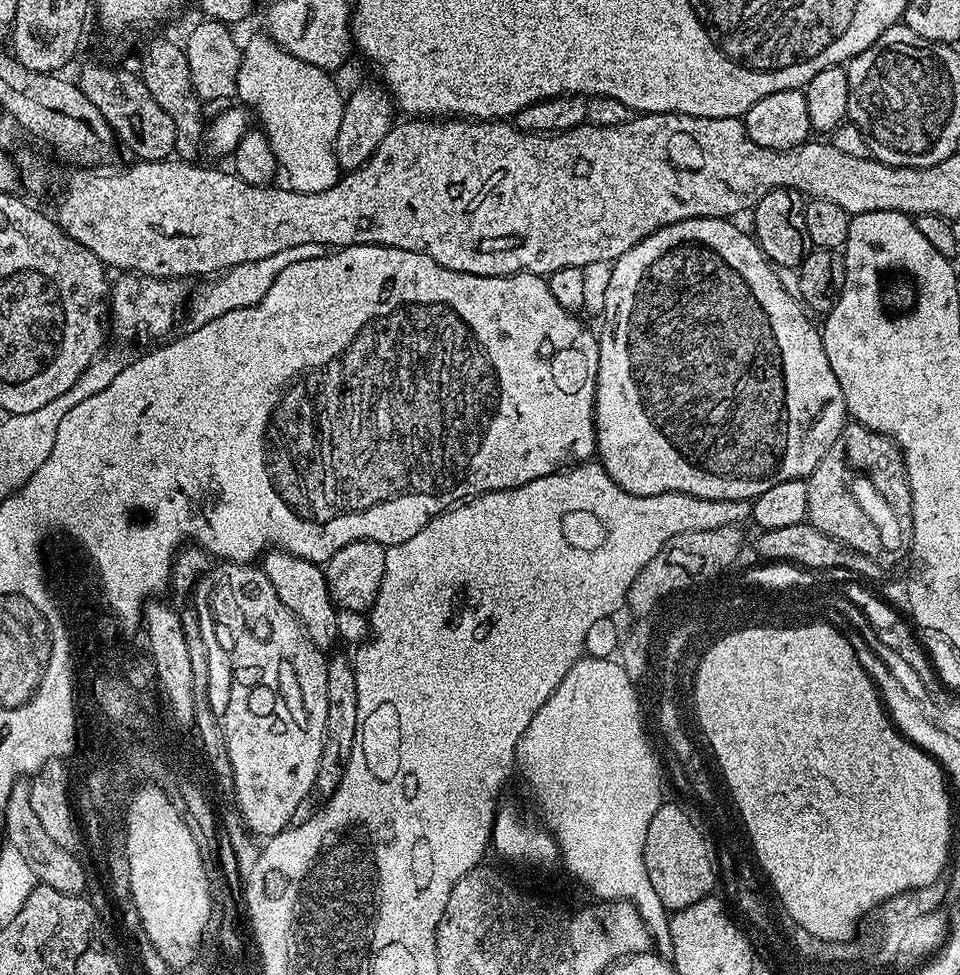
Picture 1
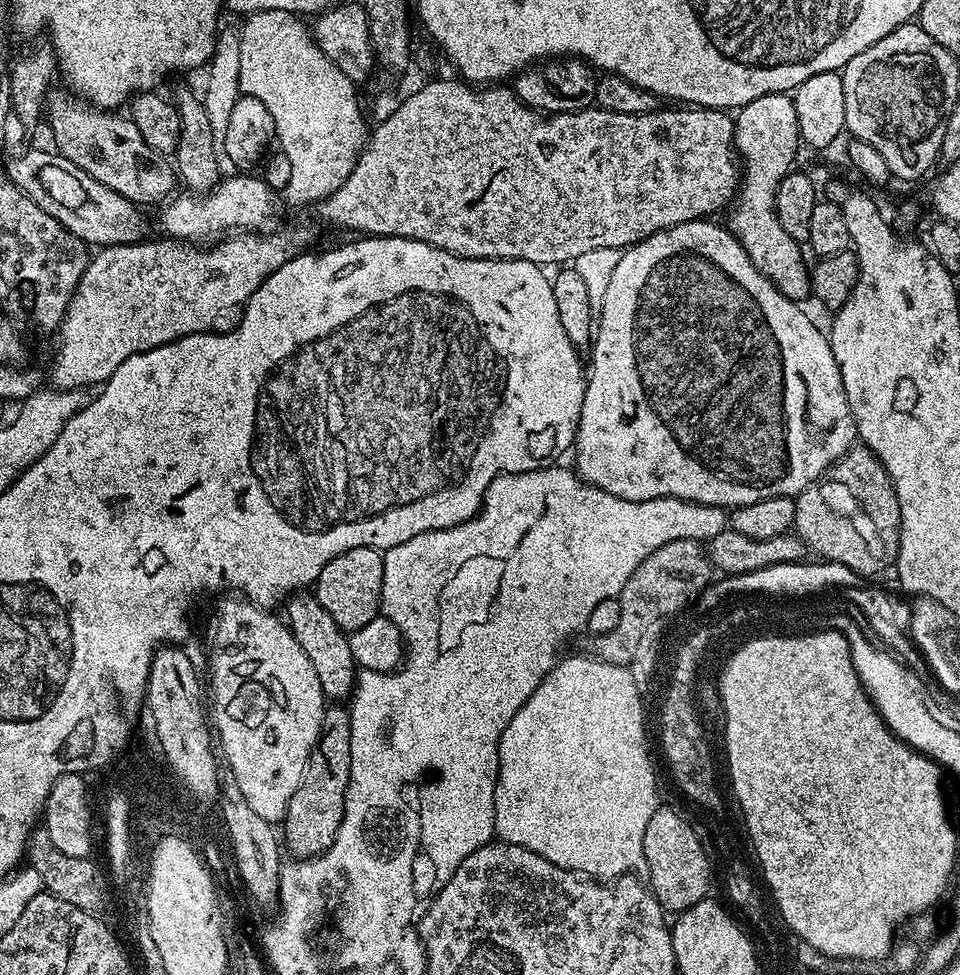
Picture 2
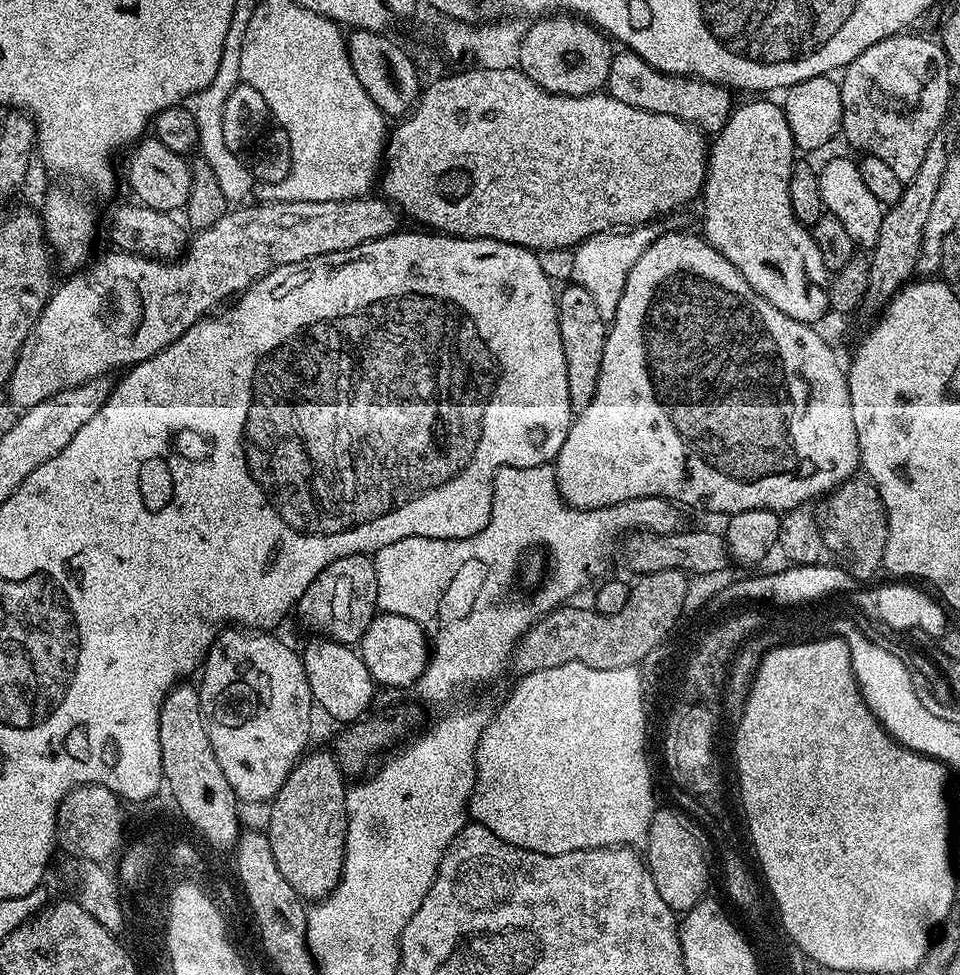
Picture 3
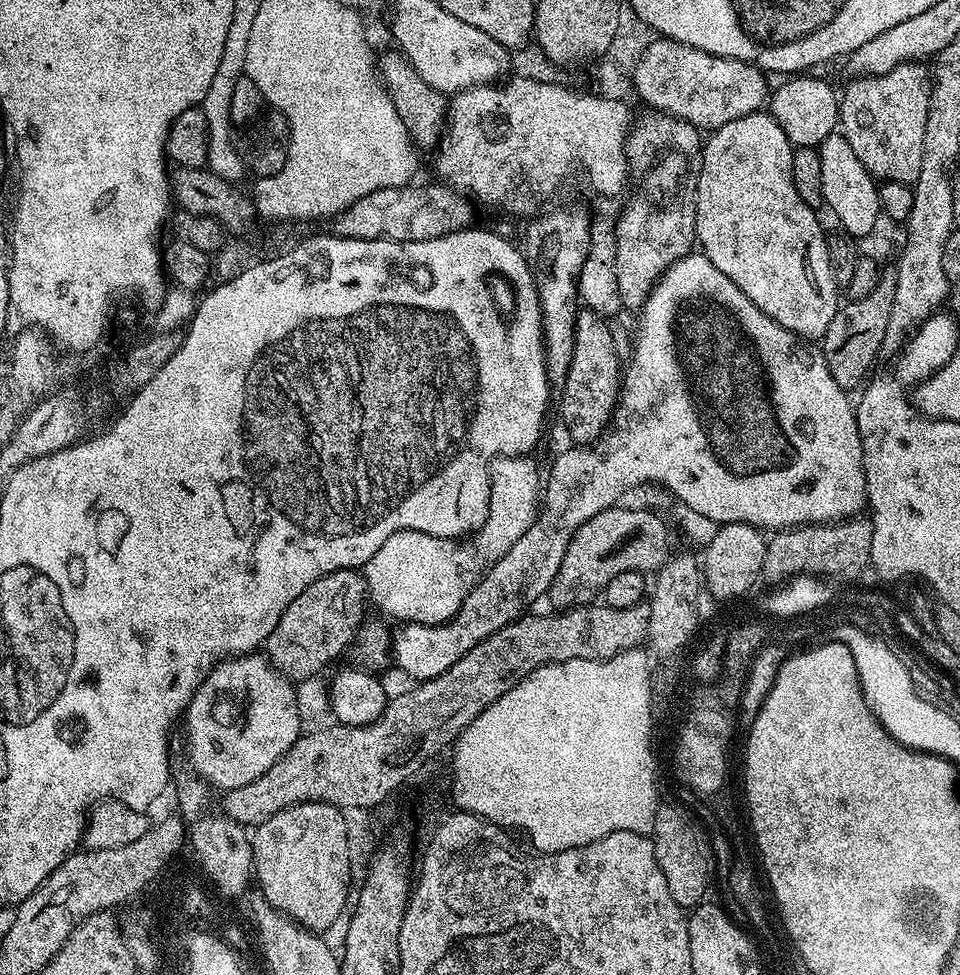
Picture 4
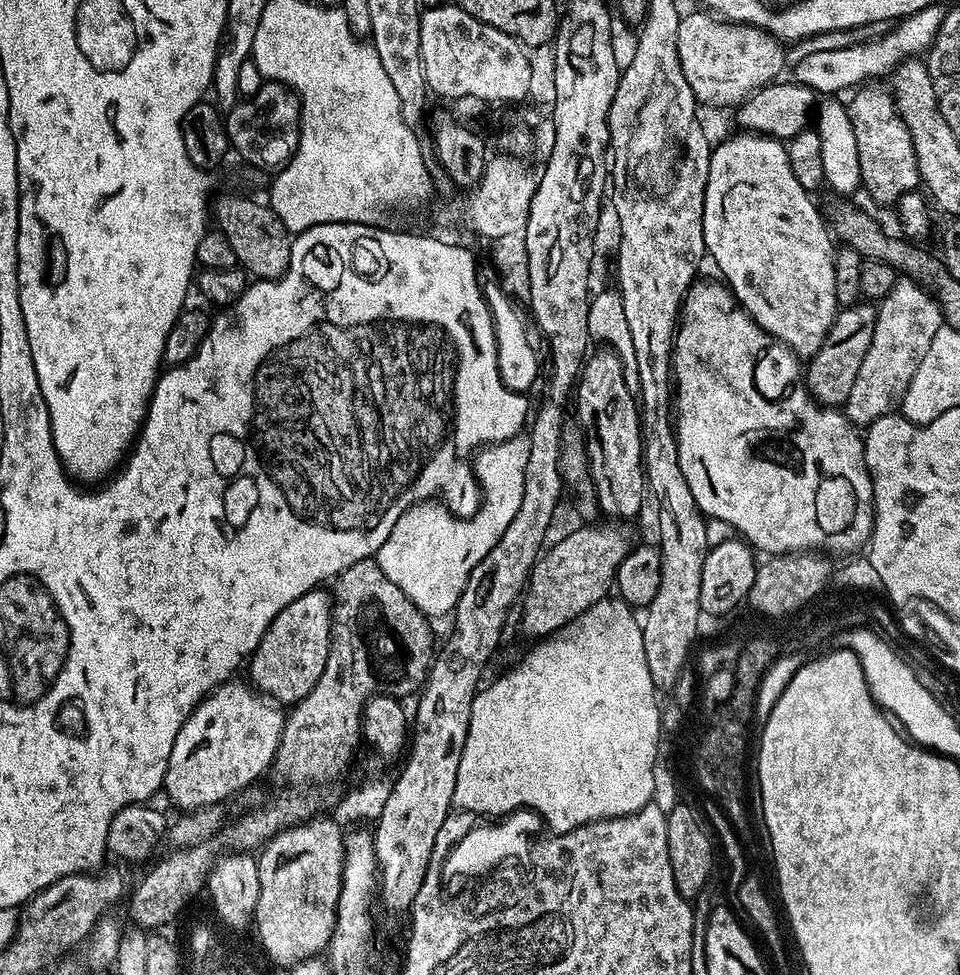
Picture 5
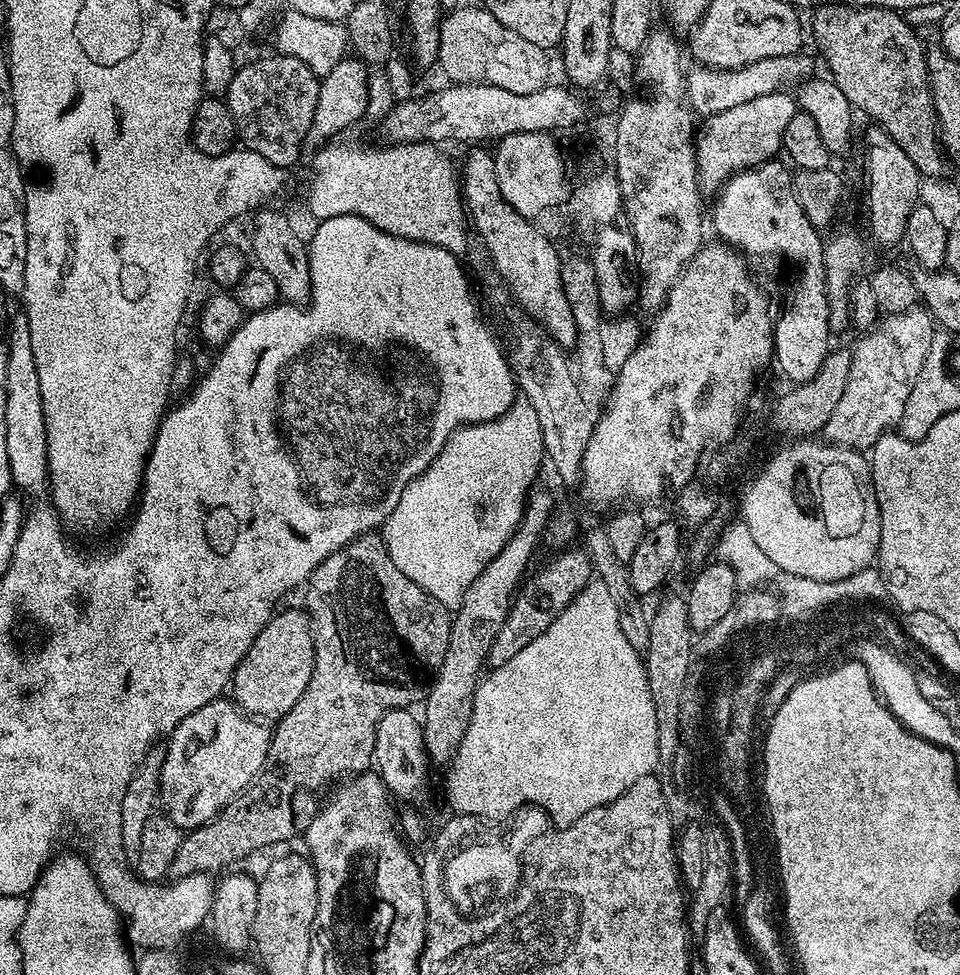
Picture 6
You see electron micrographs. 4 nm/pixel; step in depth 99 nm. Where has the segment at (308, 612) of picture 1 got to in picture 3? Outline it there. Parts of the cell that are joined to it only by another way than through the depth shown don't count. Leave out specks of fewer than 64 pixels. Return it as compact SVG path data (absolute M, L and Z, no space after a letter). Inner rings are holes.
M327 638L312 639L316 640L302 648L302 659L315 707L319 711L321 708L330 719L337 720L340 726L359 721L367 713L364 711L371 706L372 695L378 691L370 670L366 670L366 662L362 662L355 647Z

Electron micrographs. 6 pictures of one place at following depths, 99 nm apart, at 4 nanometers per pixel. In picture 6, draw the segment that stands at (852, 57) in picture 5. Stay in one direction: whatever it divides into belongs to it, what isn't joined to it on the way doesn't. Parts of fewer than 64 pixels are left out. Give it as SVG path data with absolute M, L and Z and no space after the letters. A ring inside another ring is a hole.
M805 54L775 56L758 62L750 62L740 68L722 69L696 66L686 76L686 99L697 117L707 118L722 110L730 110L740 103L750 102L762 94L781 91L786 84L797 85L813 77L816 64Z

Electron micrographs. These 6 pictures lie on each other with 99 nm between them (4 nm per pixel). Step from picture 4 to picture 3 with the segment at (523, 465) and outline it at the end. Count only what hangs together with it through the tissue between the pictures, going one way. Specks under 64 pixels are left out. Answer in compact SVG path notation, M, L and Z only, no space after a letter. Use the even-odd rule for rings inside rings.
M552 464L525 468L510 466L500 468L492 479L492 517L478 534L461 540L431 540L411 536L390 546L382 546L374 554L379 611L402 614L402 618L418 622L418 626L422 626L430 637L428 665L416 681L414 692L428 704L448 704L455 696L474 691L479 684L498 679L504 671L509 671L516 645L538 619L538 613L553 612L555 608L567 605L571 596L578 595L591 582L592 572L600 568L600 555L607 550L608 539L615 532L643 530L663 536L668 532L679 532L682 528L679 511L681 509L673 501L663 496L639 496L609 508L571 508L560 497L556 469ZM536 548L545 548L548 556L546 575L532 605L526 597L512 593L512 579L518 576L518 565L525 553L540 550Z

